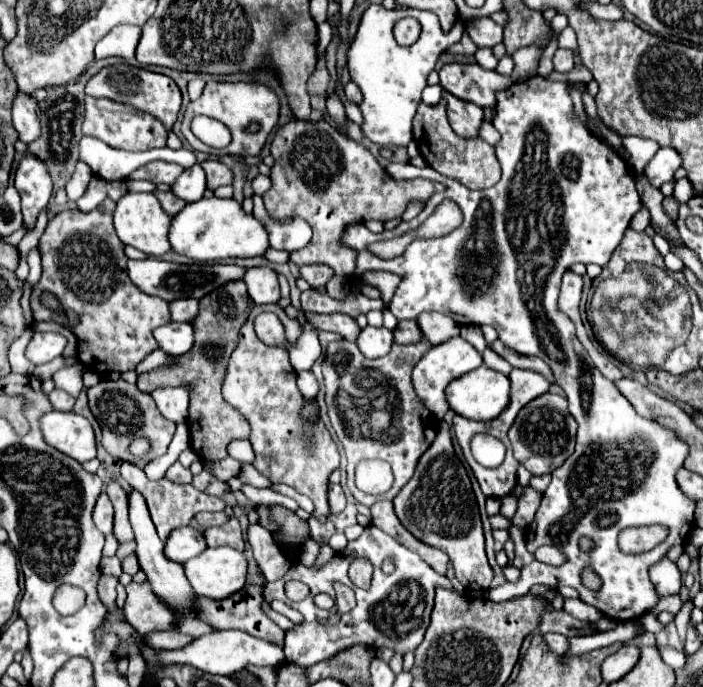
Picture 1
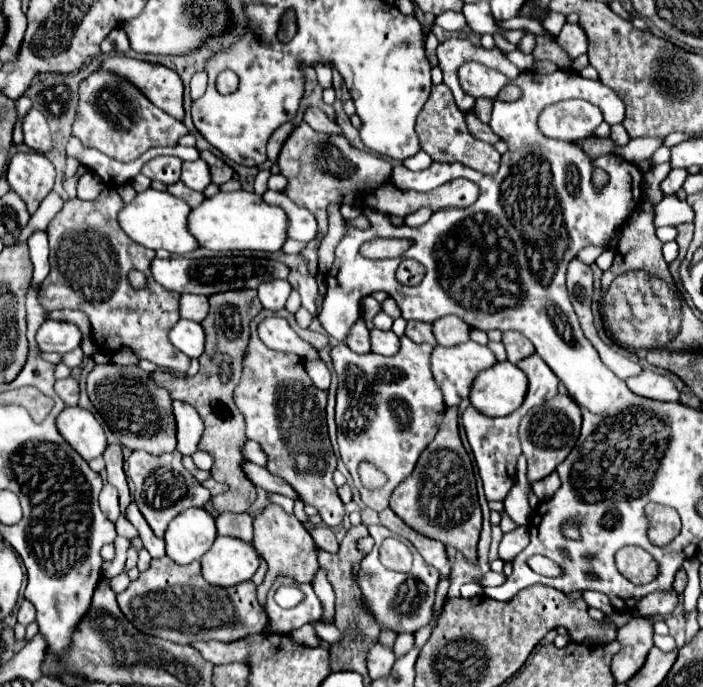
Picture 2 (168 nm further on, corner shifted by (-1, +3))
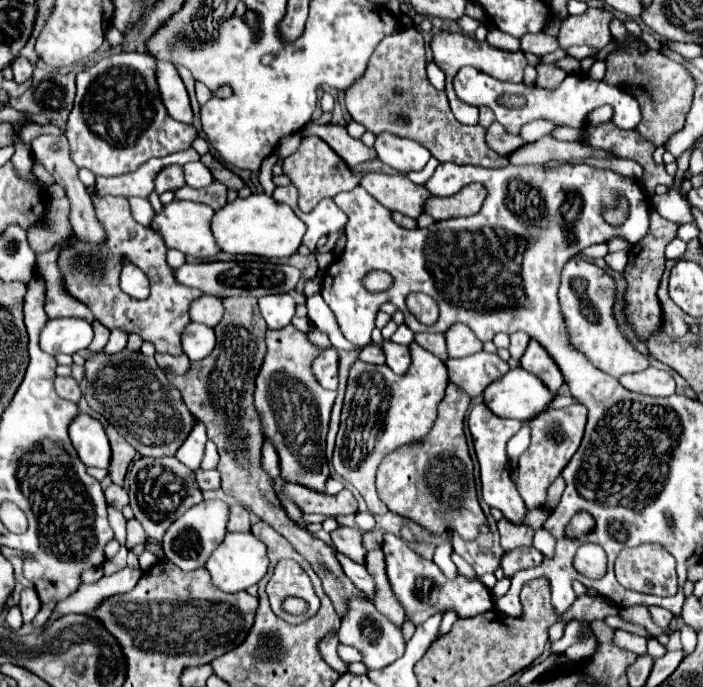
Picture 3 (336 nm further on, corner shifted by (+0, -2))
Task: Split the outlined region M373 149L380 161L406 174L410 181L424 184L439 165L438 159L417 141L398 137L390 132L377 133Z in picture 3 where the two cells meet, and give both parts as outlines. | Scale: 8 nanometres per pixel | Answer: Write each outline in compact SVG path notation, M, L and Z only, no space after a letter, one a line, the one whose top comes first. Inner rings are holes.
M390 132L377 133L373 149L380 161L401 174L420 171L431 159L430 151L417 141Z
M431 156L428 163L424 168L420 169L420 171L411 171L406 174L406 177L410 179L410 181L417 183L418 185L424 184L435 172L436 167L439 165L438 159L435 159L434 156Z

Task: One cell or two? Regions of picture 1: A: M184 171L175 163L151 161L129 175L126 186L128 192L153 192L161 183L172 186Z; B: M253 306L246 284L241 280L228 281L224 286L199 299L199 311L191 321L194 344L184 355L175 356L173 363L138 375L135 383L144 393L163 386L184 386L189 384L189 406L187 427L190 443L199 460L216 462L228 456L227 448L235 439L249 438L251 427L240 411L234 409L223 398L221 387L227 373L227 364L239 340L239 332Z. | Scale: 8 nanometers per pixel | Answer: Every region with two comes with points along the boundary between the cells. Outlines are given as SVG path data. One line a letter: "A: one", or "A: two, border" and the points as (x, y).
A: two, border (127, 179), (151, 180), (157, 185)
B: one

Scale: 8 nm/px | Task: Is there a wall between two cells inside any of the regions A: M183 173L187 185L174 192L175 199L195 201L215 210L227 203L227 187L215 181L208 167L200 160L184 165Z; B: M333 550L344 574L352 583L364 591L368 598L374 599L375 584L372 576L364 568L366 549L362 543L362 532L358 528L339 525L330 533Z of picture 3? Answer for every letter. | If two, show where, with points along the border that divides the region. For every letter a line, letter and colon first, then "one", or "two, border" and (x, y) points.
A: two, border (215, 181), (201, 188), (194, 188), (187, 184)
B: two, border (336, 553), (338, 551), (341, 552), (362, 564)

